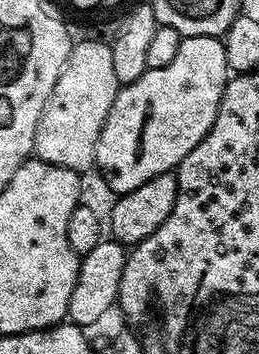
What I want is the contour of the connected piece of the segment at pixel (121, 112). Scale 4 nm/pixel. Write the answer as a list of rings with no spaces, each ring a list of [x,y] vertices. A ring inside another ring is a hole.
[[[187,36],[180,43],[162,68],[150,67],[135,82],[118,87],[107,122],[103,122],[103,130],[99,134],[95,161],[96,171],[101,171],[113,194],[130,192],[135,190],[135,186],[143,186],[143,182],[151,182],[151,178],[159,174],[173,172],[183,158],[203,142],[207,130],[211,130],[211,122],[215,122],[223,90],[231,79],[225,45],[216,36]]]

